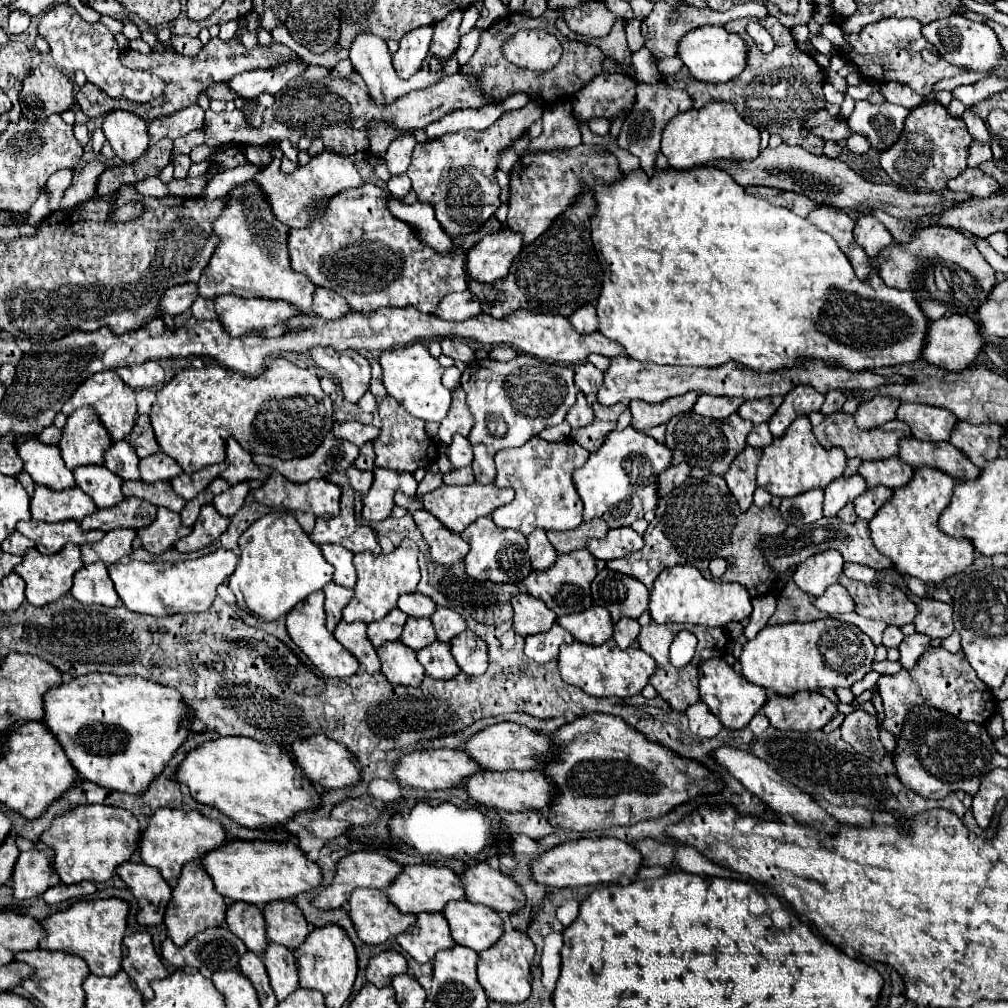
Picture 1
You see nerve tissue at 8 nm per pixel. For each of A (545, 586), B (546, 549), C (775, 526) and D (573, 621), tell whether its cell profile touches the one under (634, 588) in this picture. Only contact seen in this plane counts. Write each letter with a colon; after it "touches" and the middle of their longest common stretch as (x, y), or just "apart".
A: touches (590, 588)
B: apart
C: touches (629, 575)
D: touches (607, 611)

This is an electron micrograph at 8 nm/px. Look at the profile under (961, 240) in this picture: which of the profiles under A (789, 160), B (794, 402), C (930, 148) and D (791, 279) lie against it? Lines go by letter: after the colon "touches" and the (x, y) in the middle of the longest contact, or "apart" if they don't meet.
A: touches (927, 227)
B: apart
C: apart
D: touches (901, 290)

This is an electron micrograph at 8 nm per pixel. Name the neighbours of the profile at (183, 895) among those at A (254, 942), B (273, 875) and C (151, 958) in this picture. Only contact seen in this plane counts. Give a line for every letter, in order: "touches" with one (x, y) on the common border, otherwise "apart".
A: touches (225, 915)
B: touches (212, 881)
C: apart

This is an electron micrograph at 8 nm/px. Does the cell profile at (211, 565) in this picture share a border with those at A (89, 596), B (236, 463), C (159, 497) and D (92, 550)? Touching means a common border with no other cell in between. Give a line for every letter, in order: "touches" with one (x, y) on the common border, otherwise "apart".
A: touches (113, 584)
B: apart
C: apart
D: touches (118, 561)

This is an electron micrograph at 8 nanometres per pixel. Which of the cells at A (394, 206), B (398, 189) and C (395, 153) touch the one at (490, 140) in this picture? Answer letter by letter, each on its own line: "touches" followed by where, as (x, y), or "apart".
A: touches (436, 219)
B: touches (410, 180)
C: touches (411, 158)

